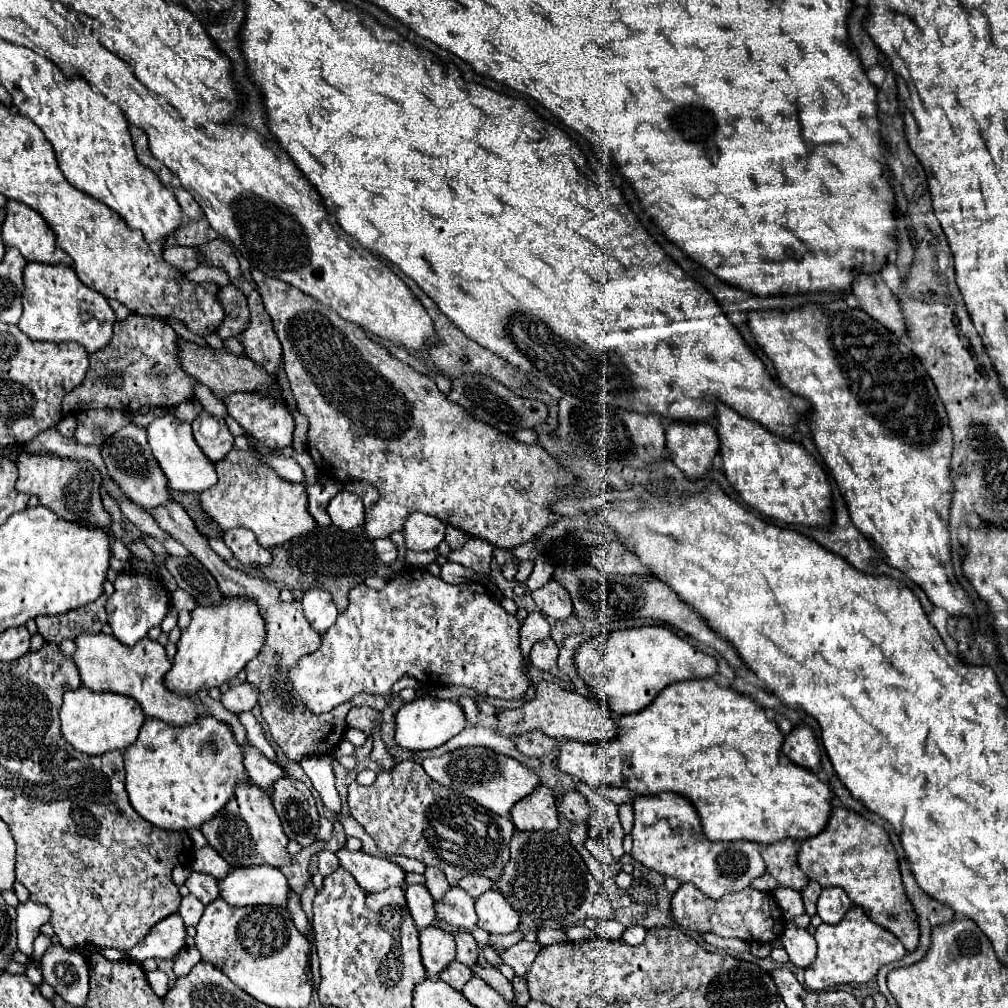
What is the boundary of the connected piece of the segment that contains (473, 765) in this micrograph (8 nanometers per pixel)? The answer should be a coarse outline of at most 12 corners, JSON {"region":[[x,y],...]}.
{"region":[[486,747],[428,757],[442,787],[510,817],[540,783]]}

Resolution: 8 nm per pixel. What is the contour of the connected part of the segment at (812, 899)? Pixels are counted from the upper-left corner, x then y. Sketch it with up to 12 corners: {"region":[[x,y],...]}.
{"region":[[810,881],[802,891],[806,913],[816,913],[816,901],[822,887]]}

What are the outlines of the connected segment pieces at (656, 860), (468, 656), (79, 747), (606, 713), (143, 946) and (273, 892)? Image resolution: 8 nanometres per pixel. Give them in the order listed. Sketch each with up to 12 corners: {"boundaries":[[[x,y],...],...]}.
{"boundaries":[[[676,793],[636,797],[632,857],[712,899],[766,871]],[[482,583],[350,591],[290,671],[312,713],[402,677],[522,699],[520,623]],[[64,693],[62,735],[80,753],[124,751],[146,717],[126,695]],[[540,681],[518,709],[498,709],[500,735],[610,741],[602,701]],[[178,913],[128,951],[136,963],[174,959],[186,945]],[[268,865],[234,869],[218,881],[234,907],[286,907],[292,891]]]}

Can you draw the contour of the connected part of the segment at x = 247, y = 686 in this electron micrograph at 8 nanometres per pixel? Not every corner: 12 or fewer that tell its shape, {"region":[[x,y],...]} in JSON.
{"region":[[252,683],[222,693],[222,705],[232,713],[250,711],[258,703]]}

